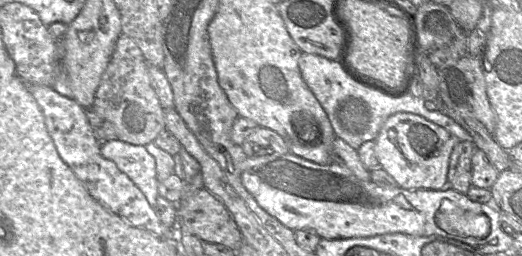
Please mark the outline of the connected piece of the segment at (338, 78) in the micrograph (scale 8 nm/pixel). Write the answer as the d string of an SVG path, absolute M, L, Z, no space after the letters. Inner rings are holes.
M302 52L299 58L298 66L302 79L325 111L332 126L332 129L335 133L335 136L342 139L356 151L363 143L367 141L375 141L383 123L387 120L387 118L399 112L407 112L422 116L425 119L443 127L448 132L456 136L460 141L472 142L471 135L453 119L439 111L431 112L427 110L425 108L425 99L422 97L412 96L411 93L400 98L391 98L383 95L378 91L366 88L365 86L353 81L345 74L345 72L335 60L329 60L319 55L307 54Z

